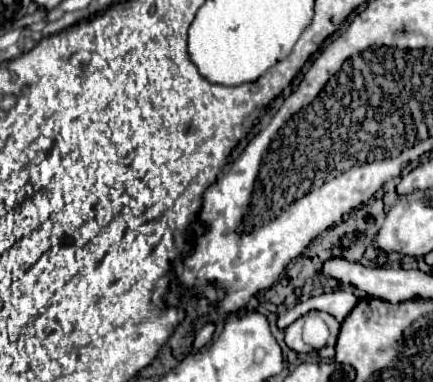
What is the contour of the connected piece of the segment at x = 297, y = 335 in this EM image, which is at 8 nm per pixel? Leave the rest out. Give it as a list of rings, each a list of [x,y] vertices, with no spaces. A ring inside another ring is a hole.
[[[299,318],[284,330],[284,340],[294,352],[312,352],[308,344],[302,342],[302,320]]]

